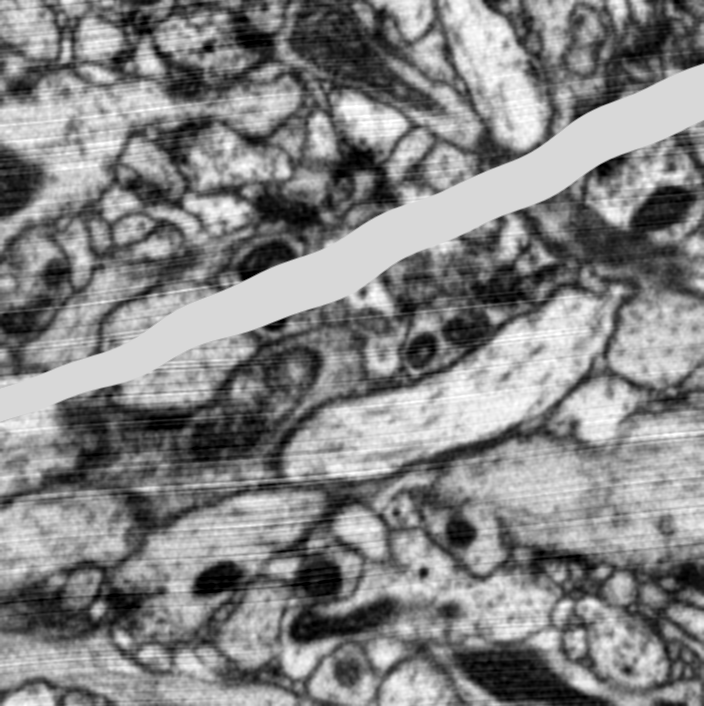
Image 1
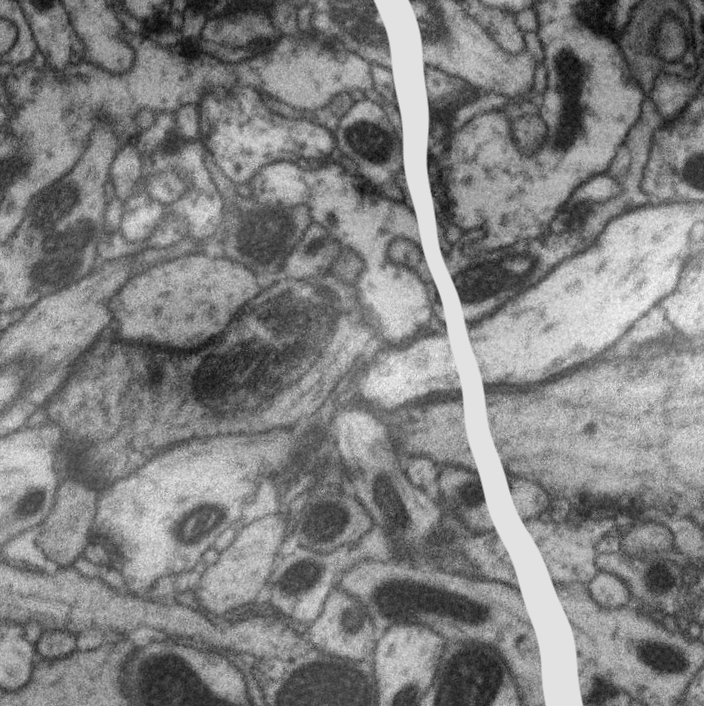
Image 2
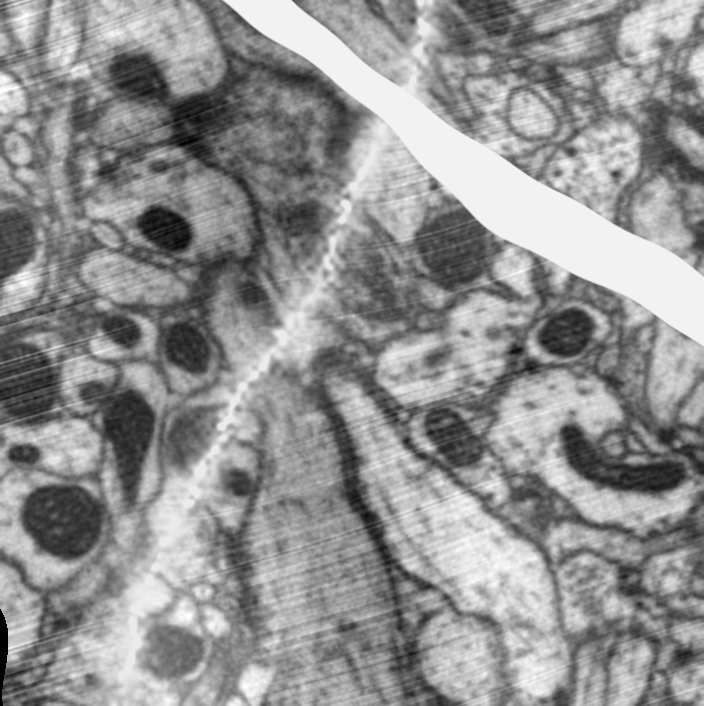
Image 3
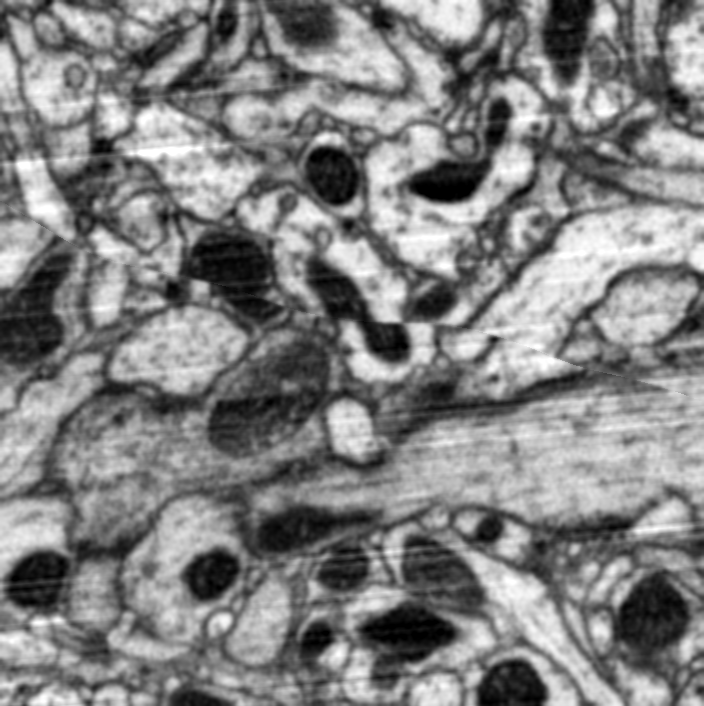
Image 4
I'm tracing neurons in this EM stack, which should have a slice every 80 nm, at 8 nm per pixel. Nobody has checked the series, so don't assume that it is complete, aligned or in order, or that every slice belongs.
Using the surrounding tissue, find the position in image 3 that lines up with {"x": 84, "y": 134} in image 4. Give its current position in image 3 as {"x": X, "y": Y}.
{"x": 607, "y": 60}

